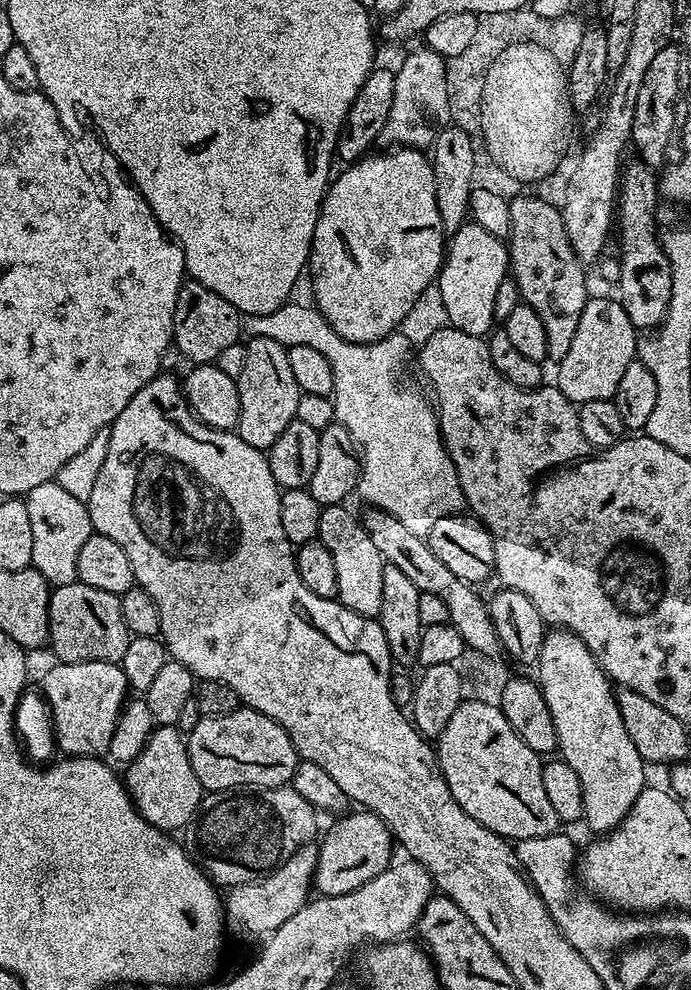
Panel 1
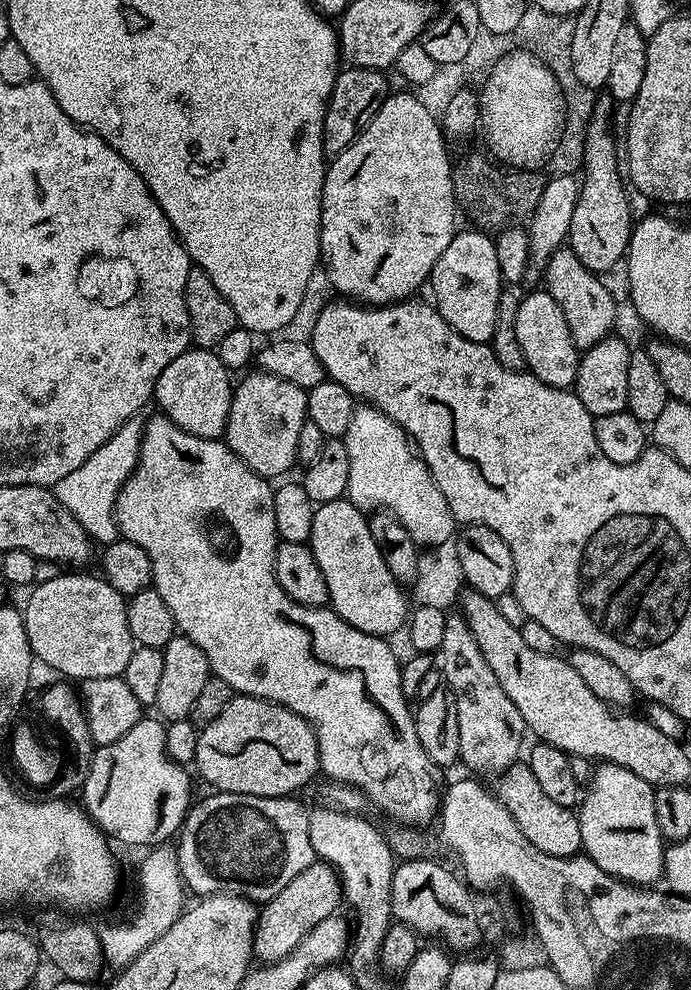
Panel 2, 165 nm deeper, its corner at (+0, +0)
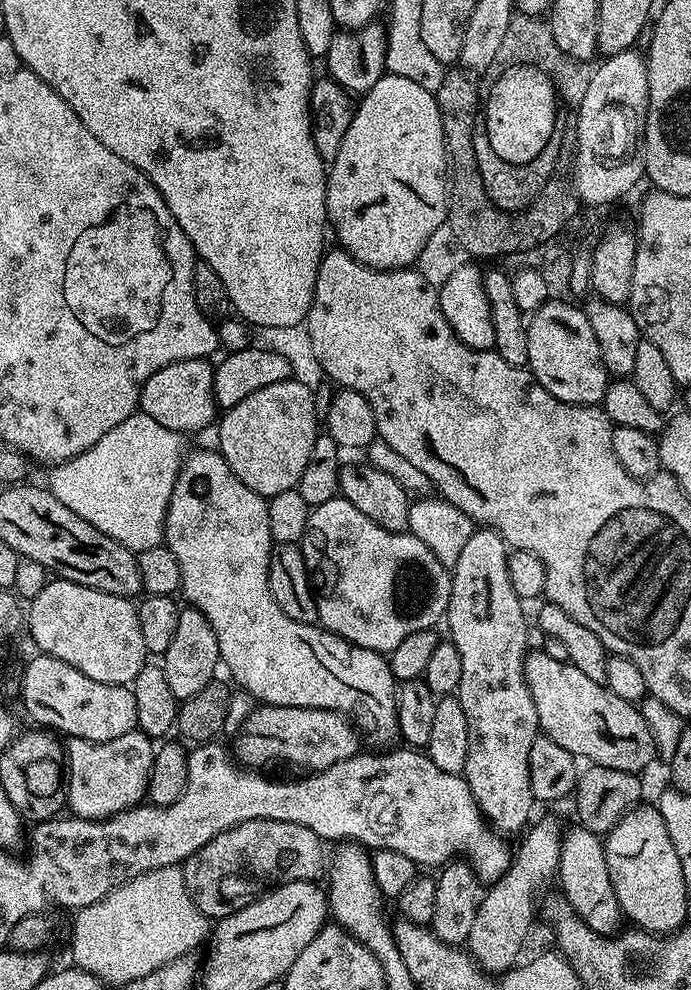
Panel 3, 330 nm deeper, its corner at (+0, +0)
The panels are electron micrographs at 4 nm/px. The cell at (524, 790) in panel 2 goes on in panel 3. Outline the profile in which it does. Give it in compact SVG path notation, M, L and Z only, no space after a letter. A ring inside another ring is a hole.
M575 826L563 833L560 849L560 866L558 869L558 884L563 899L576 911L576 916L582 918L590 930L599 936L611 936L621 931L622 913L620 903L614 894L614 882L610 882L610 870L606 866L604 842L599 835L581 826Z

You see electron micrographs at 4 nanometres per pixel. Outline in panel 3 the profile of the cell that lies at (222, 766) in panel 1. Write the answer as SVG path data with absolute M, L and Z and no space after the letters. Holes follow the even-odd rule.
M267 702L256 707L249 711L244 723L234 736L236 739L235 759L253 770L264 770L267 769L267 764L273 764L276 768L297 768L297 773L311 774L348 760L361 751L361 737L354 731L353 721L345 713L335 712L329 708L299 708L290 704Z

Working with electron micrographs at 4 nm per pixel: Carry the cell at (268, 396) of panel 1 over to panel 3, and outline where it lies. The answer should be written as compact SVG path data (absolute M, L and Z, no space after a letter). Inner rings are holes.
M296 379L262 386L227 409L224 417L219 417L220 455L239 480L265 498L299 485L300 475L306 470L310 450L314 450L318 435L313 389Z

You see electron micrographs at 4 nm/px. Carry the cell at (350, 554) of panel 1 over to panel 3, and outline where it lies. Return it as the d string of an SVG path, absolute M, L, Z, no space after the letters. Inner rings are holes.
M337 498L315 505L309 511L308 525L299 545L314 589L319 623L343 640L390 654L402 638L435 627L439 620L441 623L445 619L452 589L449 568L435 557L426 542L420 541L410 531L391 532L378 526L378 522L366 518L366 514L349 500Z

